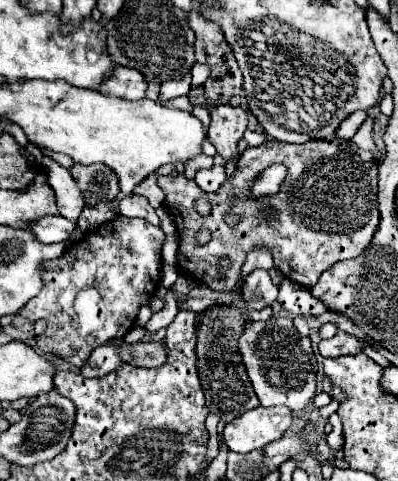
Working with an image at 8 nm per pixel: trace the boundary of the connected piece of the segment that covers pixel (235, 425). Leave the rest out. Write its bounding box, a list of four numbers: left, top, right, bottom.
[224,406,294,454]

